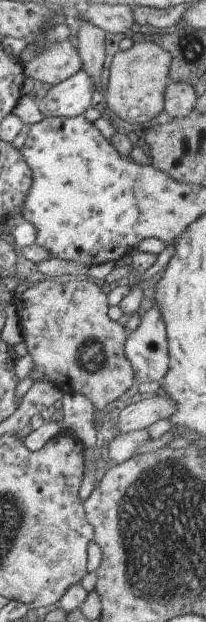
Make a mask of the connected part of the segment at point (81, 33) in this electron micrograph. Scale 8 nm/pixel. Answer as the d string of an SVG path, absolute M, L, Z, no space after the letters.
M79 19L74 33L77 39L77 51L81 57L81 70L92 79L95 89L99 87L100 72L104 61L104 33L95 25Z

